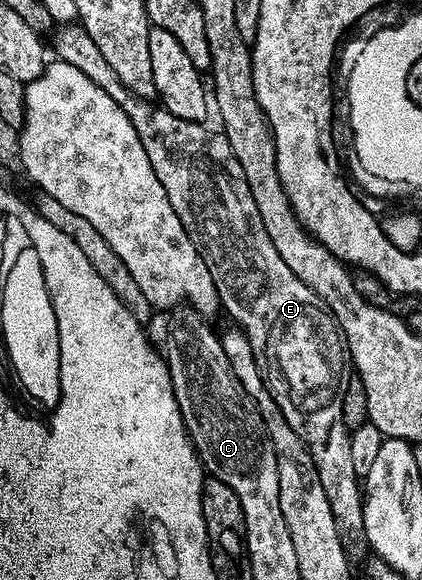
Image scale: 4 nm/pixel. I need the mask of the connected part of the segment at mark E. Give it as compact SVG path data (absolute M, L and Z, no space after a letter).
M80 23L62 24L52 37L53 49L57 52L54 53L56 60L71 63L71 67L79 67L79 71L83 71L83 75L87 75L93 83L99 83L99 87L103 87L103 91L107 91L131 119L139 135L139 143L143 143L143 151L147 151L147 159L151 159L151 167L155 175L159 175L159 183L163 183L163 191L167 191L167 199L171 199L175 215L179 215L179 223L183 223L191 243L195 243L203 263L207 263L207 271L211 271L211 279L221 300L221 309L229 312L235 320L232 322L235 322L236 328L242 329L247 335L267 391L271 391L275 403L279 403L279 411L283 411L283 419L291 423L295 435L303 439L307 451L311 451L315 459L315 471L319 471L319 483L323 483L327 503L331 503L331 515L335 515L335 527L339 531L343 551L350 562L364 562L367 542L363 485L351 463L351 430L343 423L347 346L333 313L322 303L319 295L315 295L315 291L311 291L311 287L303 284L295 271L283 263L279 251L275 251L275 243L271 243L271 235L267 235L267 227L263 227L259 207L255 207L255 199L251 199L247 175L243 175L243 167L239 167L239 159L235 159L235 151L231 151L231 143L227 143L224 132L216 128L208 129L208 124L199 121L179 119L179 115L171 115L171 111L164 108L159 113L160 121L150 102L136 97L127 91L127 87L123 87L119 75L107 67L107 59L103 59L99 47L95 47L95 39L87 35Z

